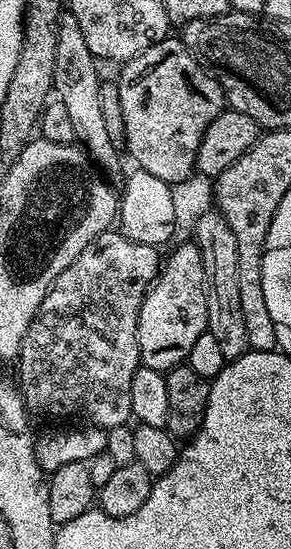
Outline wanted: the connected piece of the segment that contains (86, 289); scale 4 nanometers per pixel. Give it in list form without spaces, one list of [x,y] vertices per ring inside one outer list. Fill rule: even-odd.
[[[109,229],[97,236],[89,248],[85,248],[85,252],[81,252],[81,256],[77,256],[61,276],[57,276],[45,300],[41,300],[41,308],[37,308],[33,324],[29,324],[29,332],[25,332],[17,359],[17,385],[28,411],[40,410],[55,418],[84,418],[84,423],[106,431],[115,426],[126,426],[132,421],[129,388],[141,365],[137,320],[143,295],[159,276],[159,254],[156,247],[134,242],[121,232]]]

